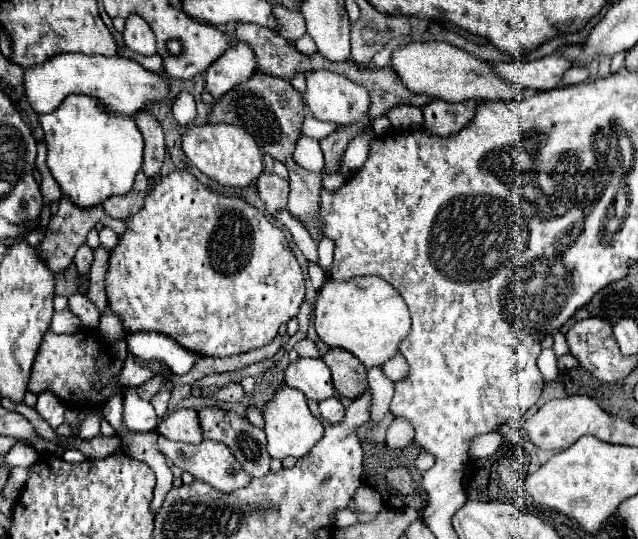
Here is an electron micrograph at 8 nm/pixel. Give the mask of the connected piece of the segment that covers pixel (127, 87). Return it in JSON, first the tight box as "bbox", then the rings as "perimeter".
{"bbox":[25,54,167,116],"perimeter":[[[57,54],[43,64],[25,68],[25,98],[37,112],[53,112],[67,94],[87,94],[103,100],[117,114],[133,116],[149,102],[163,100],[167,96],[167,82],[145,70],[139,62],[125,56],[85,56],[85,54]]]}

